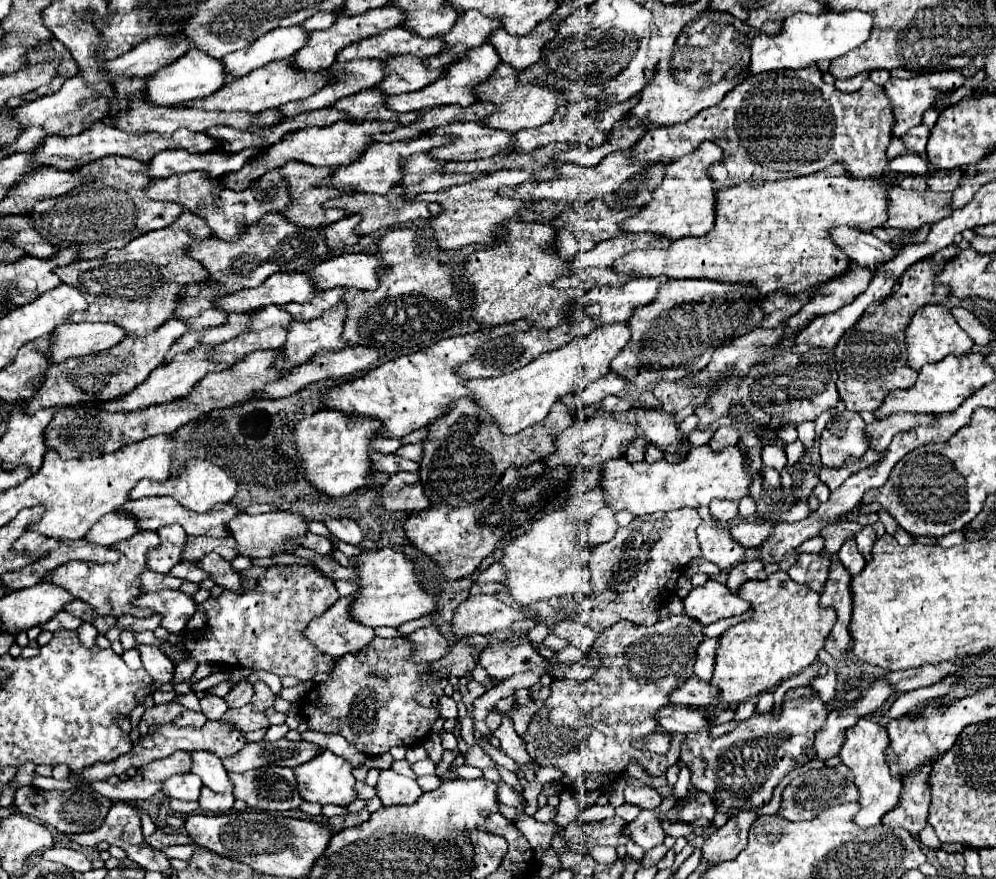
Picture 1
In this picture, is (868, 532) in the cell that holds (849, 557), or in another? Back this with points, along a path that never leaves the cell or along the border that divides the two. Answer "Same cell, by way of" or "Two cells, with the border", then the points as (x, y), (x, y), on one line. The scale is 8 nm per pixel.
Two cells, with the border (852, 540), (855, 541), (855, 545), (857, 545), (857, 551), (865, 558), (865, 561)

